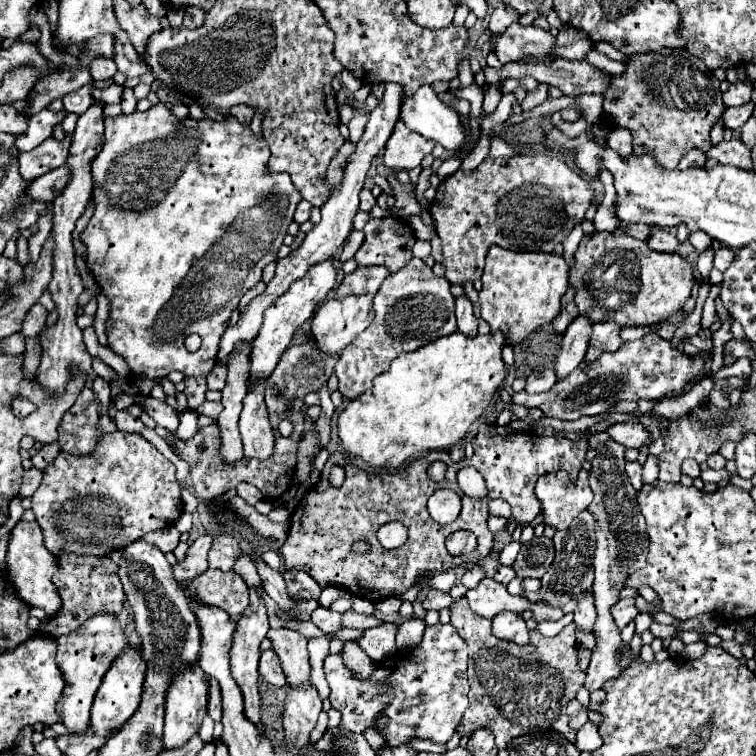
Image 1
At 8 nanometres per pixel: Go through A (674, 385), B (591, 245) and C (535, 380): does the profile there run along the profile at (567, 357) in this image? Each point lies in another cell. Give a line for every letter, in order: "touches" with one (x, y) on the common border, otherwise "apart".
A: touches (572, 370)
B: touches (587, 316)
C: touches (555, 373)

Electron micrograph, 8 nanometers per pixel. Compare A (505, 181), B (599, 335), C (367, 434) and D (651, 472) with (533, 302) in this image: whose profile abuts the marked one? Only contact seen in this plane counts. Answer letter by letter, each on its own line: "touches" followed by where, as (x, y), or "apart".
A: touches (509, 250)
B: apart
C: touches (506, 332)
D: apart

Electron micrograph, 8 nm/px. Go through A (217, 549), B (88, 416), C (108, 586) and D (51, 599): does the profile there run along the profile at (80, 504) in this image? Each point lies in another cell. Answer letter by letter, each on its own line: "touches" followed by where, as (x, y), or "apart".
A: apart
B: touches (82, 454)
C: touches (80, 554)
D: touches (42, 538)

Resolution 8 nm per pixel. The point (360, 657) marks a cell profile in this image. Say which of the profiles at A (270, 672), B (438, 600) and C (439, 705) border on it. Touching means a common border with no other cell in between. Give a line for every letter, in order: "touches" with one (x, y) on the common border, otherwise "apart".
A: apart
B: apart
C: touches (353, 670)

